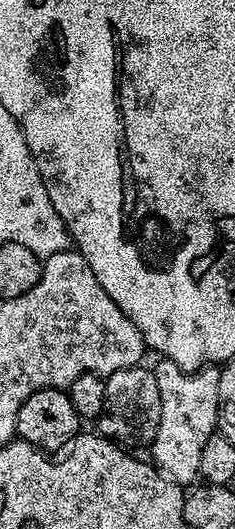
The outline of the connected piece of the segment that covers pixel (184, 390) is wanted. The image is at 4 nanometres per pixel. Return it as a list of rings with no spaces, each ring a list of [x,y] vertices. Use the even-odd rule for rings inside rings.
[[[165,360],[159,361],[159,366],[156,366],[158,376],[158,387],[160,388],[160,404],[162,405],[162,411],[160,412],[160,428],[154,441],[152,443],[152,451],[154,450],[153,461],[156,463],[157,469],[161,470],[171,482],[175,484],[187,484],[186,482],[193,483],[195,479],[199,477],[198,469],[200,468],[200,456],[204,453],[204,444],[208,444],[208,440],[219,429],[218,425],[218,376],[219,371],[214,368],[203,368],[197,372],[191,372],[189,370],[181,370],[174,362],[167,362]]]

